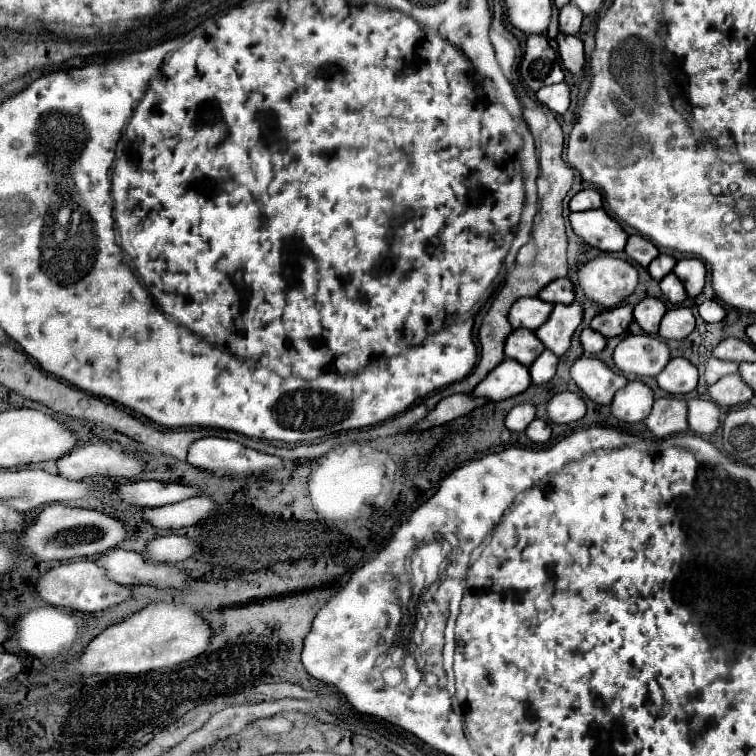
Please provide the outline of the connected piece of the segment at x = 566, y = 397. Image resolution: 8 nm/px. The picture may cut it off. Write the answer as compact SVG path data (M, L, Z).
M571 391L553 395L547 401L547 415L553 423L573 423L585 415L585 401Z

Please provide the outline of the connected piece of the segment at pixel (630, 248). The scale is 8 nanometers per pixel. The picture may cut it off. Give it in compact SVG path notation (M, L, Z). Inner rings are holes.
M629 235L627 245L625 245L625 253L633 261L637 261L639 265L643 265L643 267L647 267L659 255L657 247L649 239L645 239L641 235Z

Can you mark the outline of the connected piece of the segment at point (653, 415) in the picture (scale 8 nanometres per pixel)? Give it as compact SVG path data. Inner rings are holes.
M677 397L655 399L651 413L645 419L647 429L657 437L673 437L687 431L687 403Z

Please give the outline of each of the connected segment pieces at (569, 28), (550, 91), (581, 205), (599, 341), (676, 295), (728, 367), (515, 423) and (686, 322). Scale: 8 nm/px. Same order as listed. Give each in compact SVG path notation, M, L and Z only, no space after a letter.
M573 3L567 5L567 9L559 9L559 27L563 33L579 35L581 21L583 21L583 13L579 13L579 9Z
M557 83L557 85L547 85L537 91L539 101L549 107L553 113L565 113L571 103L571 91L567 83Z
M583 189L569 203L571 211L589 211L589 209L599 209L601 205L603 205L603 197L597 189Z
M587 327L587 329L583 329L583 333L581 333L581 345L583 345L583 349L585 349L587 353L595 355L595 353L599 353L599 351L605 347L605 337Z
M669 273L669 275L663 277L663 281L661 281L661 291L663 291L663 295L665 295L671 303L675 303L675 305L679 305L679 303L683 303L683 301L687 299L687 293L685 293L683 283L681 283L673 273Z
M711 357L711 359L707 361L705 381L707 381L707 385L713 385L713 383L717 383L721 377L731 375L731 373L737 373L737 369L739 369L739 365L733 363L733 361L721 361L721 359Z
M525 403L525 405L515 405L515 407L509 411L509 415L507 415L507 419L505 419L505 425L507 425L509 431L525 431L527 425L529 425L533 419L535 419L535 405L529 405L529 403Z
M677 307L665 313L659 335L663 339L685 339L695 329L695 317L689 307Z

